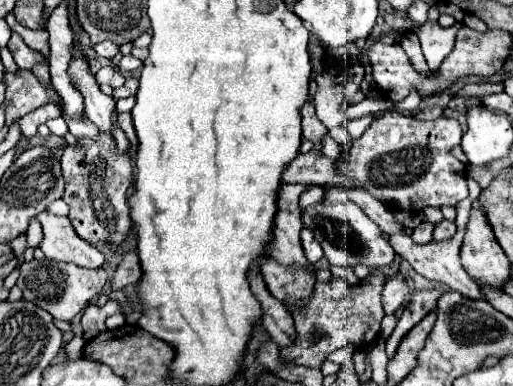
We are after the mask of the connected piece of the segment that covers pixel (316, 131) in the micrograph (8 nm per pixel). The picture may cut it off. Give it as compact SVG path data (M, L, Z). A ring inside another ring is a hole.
M310 102L302 108L302 136L314 144L314 152L322 154L322 138L328 134L326 126L316 118Z

